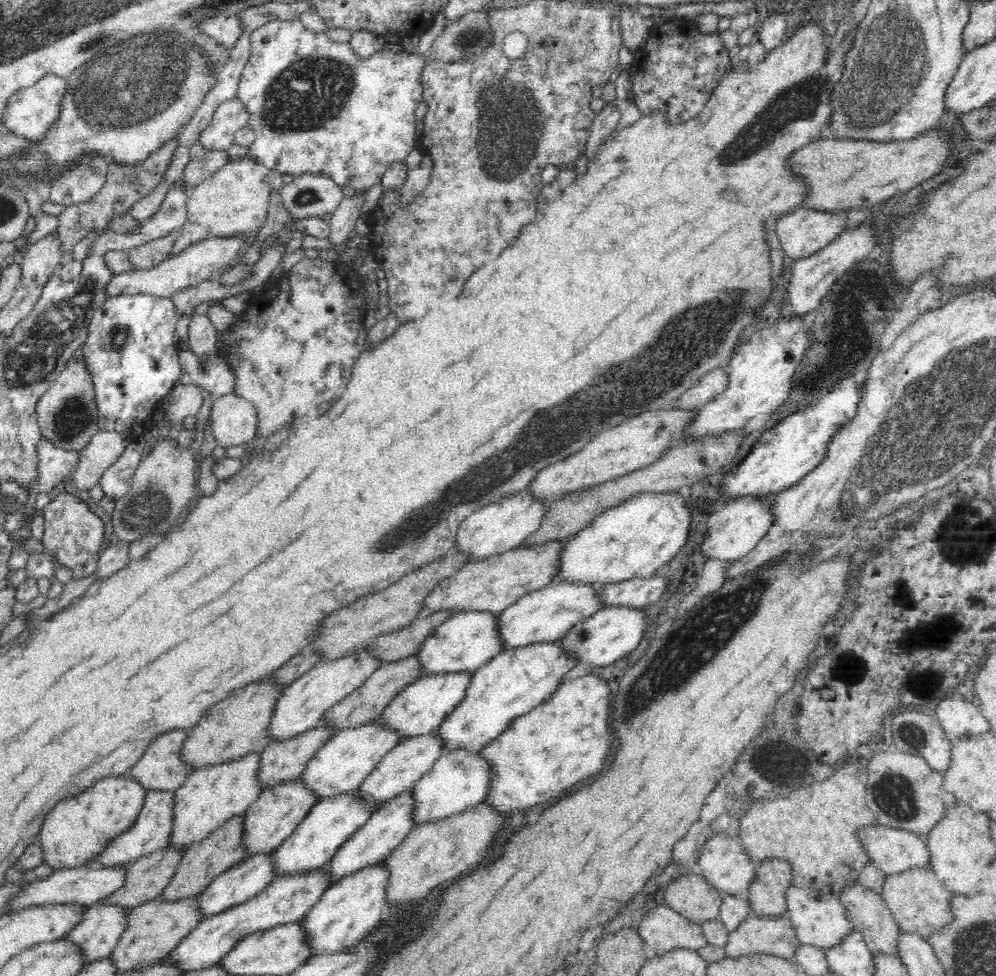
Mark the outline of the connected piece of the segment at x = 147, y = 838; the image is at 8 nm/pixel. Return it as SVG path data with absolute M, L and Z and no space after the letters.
M146 791L144 802L134 822L120 834L112 837L104 848L84 866L99 868L126 867L135 860L164 849L172 830L173 791Z

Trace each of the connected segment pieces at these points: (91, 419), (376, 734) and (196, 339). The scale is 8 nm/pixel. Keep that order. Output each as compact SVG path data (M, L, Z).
M73 357L68 360L66 368L36 401L35 413L41 430L41 438L56 448L79 453L88 444L99 428L96 401L93 400L92 381L86 372L82 358Z
M376 721L360 728L348 728L347 731L335 732L324 746L321 746L318 752L306 761L298 779L303 787L311 792L316 803L324 799L335 799L336 796L355 794L361 782L376 768L376 763L398 742L400 740L393 732Z
M207 314L190 317L188 336L188 348L196 355L206 353L208 356L216 356L219 353L216 327Z

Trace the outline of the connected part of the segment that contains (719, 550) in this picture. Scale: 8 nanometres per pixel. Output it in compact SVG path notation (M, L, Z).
M741 497L717 506L706 522L706 534L700 544L700 552L706 558L724 563L738 561L748 555L772 526L772 514L769 513L770 501L771 498Z

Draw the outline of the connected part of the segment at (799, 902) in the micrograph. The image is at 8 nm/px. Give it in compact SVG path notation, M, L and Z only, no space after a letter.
M791 884L785 892L786 908L784 914L791 922L795 935L800 943L807 945L814 945L825 949L826 947L838 944L850 931L854 930L850 918L847 917L847 910L844 905L839 901L838 895L831 895L828 893L820 892L814 888L808 887L795 887Z

